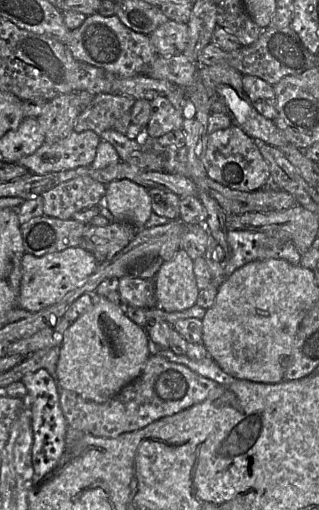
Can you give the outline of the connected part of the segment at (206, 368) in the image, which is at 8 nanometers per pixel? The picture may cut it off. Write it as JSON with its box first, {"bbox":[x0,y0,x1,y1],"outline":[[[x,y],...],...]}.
{"bbox":[148,336,237,385],"outline":[[[148,336],[148,346],[150,355],[161,356],[168,359],[171,362],[184,365],[194,371],[195,373],[216,381],[220,385],[231,385],[235,383],[237,378],[230,376],[224,372],[220,366],[210,357],[201,360],[194,361],[187,355],[177,355],[171,349],[164,349],[153,342]]]}

